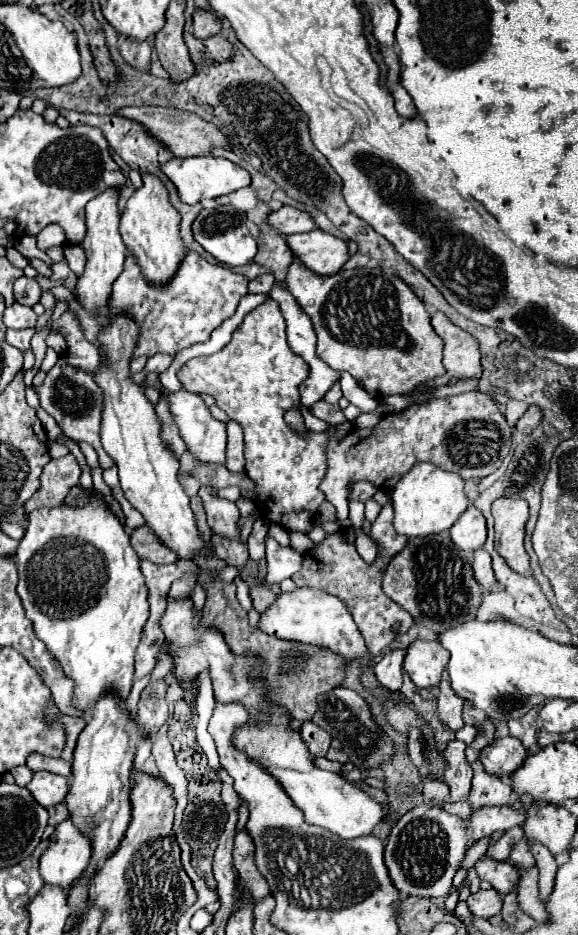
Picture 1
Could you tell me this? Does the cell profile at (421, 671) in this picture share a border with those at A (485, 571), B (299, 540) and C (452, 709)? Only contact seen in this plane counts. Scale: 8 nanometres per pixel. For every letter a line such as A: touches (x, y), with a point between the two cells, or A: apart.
A: apart
B: apart
C: touches (440, 679)

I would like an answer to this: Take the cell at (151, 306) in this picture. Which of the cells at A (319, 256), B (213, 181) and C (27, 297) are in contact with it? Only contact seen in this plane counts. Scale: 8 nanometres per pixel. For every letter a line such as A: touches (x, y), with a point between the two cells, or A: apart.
A: apart
B: apart
C: apart

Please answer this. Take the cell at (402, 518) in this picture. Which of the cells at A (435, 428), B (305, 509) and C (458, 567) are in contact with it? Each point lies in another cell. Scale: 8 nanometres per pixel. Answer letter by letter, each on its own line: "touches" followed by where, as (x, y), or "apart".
A: touches (433, 465)
B: apart
C: touches (428, 535)

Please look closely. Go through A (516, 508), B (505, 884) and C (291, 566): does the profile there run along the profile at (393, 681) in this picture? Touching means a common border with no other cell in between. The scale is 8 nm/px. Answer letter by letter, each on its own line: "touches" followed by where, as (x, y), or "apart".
A: apart
B: apart
C: apart

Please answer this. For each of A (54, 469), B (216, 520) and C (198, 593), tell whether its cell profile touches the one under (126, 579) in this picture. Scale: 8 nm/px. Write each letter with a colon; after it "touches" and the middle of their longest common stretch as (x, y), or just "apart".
A: touches (46, 506)
B: apart
C: apart

